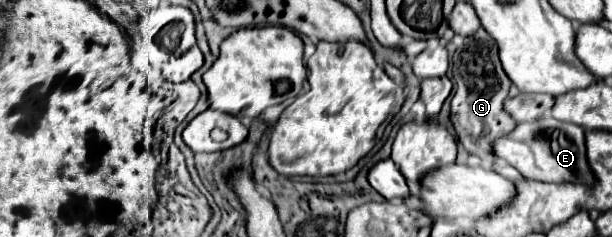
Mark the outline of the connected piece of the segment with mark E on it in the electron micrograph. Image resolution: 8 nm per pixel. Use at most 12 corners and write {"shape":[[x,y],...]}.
{"shape":[[550,114],[492,150],[524,178],[592,182],[584,130]]}

